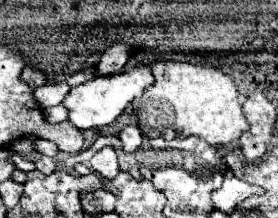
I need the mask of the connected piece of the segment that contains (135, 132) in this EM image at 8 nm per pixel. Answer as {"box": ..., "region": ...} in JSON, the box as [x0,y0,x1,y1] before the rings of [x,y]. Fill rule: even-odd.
{"box":[119,125,143,153],"region":[[[127,125],[119,133],[119,139],[123,141],[123,151],[125,153],[135,153],[139,149],[139,145],[141,145],[143,135],[141,135],[141,131],[139,131],[137,125]]]}

